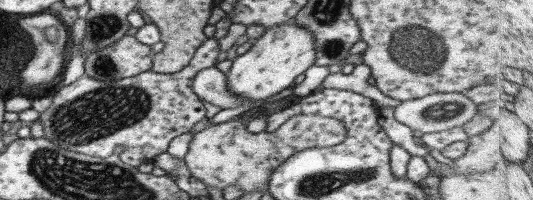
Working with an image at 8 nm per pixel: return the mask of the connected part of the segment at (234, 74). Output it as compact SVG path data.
M291 20L269 28L257 37L247 52L236 56L225 73L226 85L241 98L262 104L264 101L287 93L296 78L306 71L315 60L315 45L311 31Z

